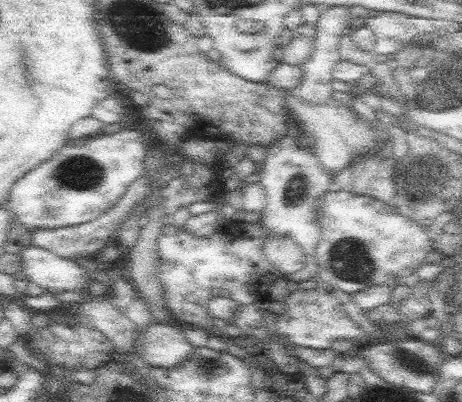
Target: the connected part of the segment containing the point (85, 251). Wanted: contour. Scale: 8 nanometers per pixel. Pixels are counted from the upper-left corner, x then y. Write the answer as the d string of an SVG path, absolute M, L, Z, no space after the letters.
M149 174L140 176L134 183L132 183L122 197L120 201L116 202L116 205L112 206L109 211L100 215L93 222L88 222L84 225L70 226L60 228L57 230L41 229L37 232L30 233L32 238L32 245L52 251L62 258L84 258L88 256L96 256L100 253L102 248L108 246L109 243L113 242L116 238L116 234L120 230L121 224L126 220L128 214L132 211L132 208L138 202L146 199L148 192L150 191L150 183L153 182L153 178Z

